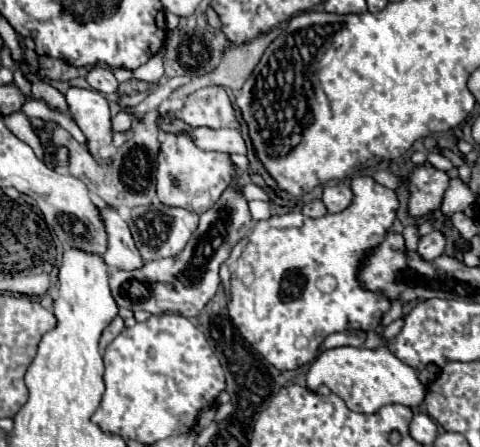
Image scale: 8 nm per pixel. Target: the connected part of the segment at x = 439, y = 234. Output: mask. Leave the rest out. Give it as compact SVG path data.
M433 231L429 235L423 235L419 239L419 247L417 251L421 253L423 259L435 259L437 255L441 255L445 249L445 235L443 231Z

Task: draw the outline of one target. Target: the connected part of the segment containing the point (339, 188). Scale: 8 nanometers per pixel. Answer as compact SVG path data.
M345 183L327 185L323 191L323 203L329 213L339 213L339 211L347 209L351 205L351 201L353 201L353 191Z

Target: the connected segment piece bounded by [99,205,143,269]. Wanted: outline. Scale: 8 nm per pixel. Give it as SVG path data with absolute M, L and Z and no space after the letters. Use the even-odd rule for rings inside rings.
M113 205L99 207L99 217L105 225L107 231L107 251L105 259L109 267L119 267L119 269L135 269L141 267L141 255L131 239L127 223L119 217L117 209Z

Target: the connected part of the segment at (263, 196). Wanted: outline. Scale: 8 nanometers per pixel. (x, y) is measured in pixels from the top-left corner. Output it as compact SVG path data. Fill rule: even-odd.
M247 183L247 185L243 185L239 193L241 193L241 195L243 195L243 199L247 199L247 201L251 201L251 199L269 201L269 195L267 195L267 193L265 193L261 187L257 187L255 183Z

